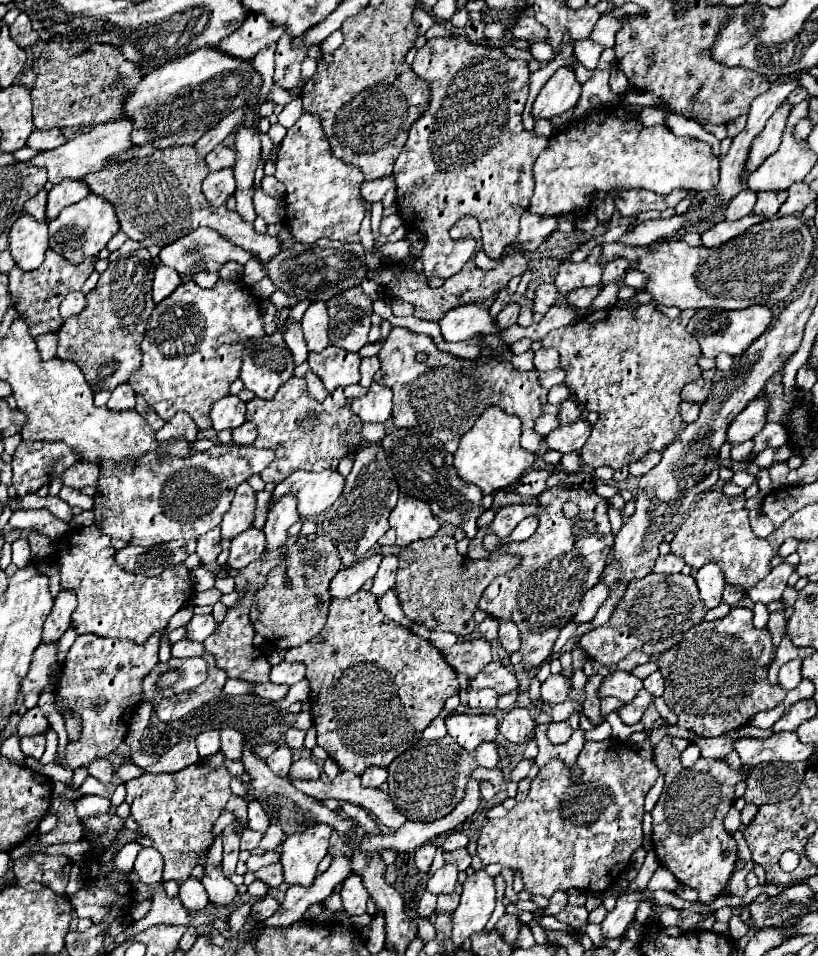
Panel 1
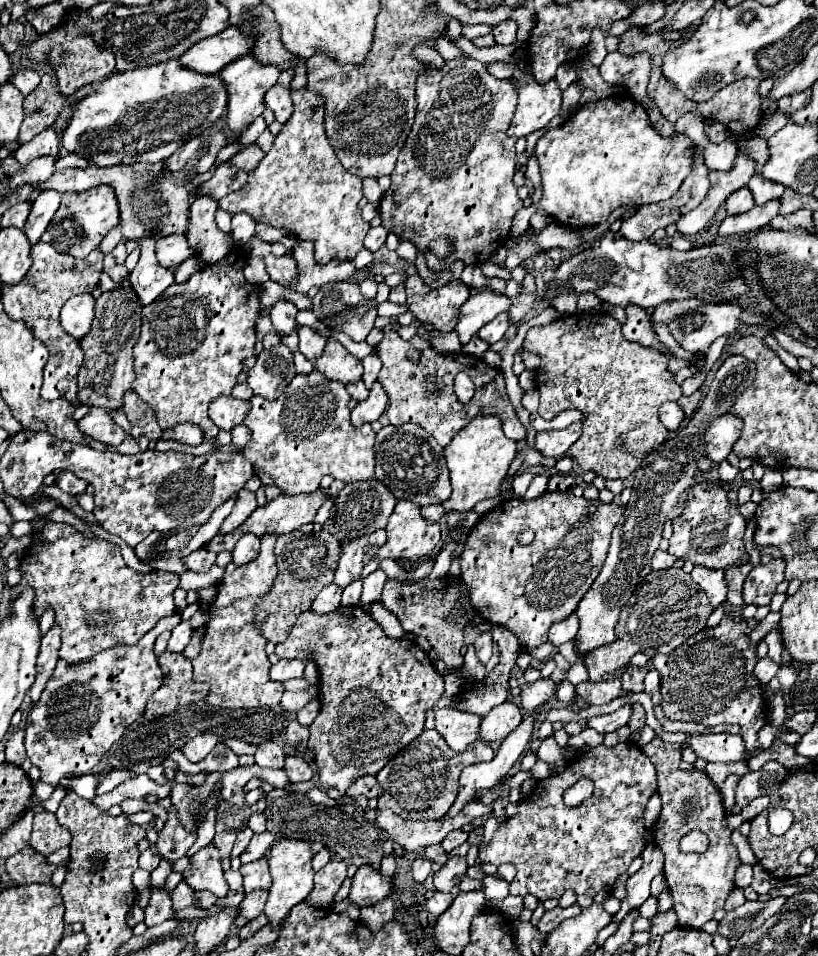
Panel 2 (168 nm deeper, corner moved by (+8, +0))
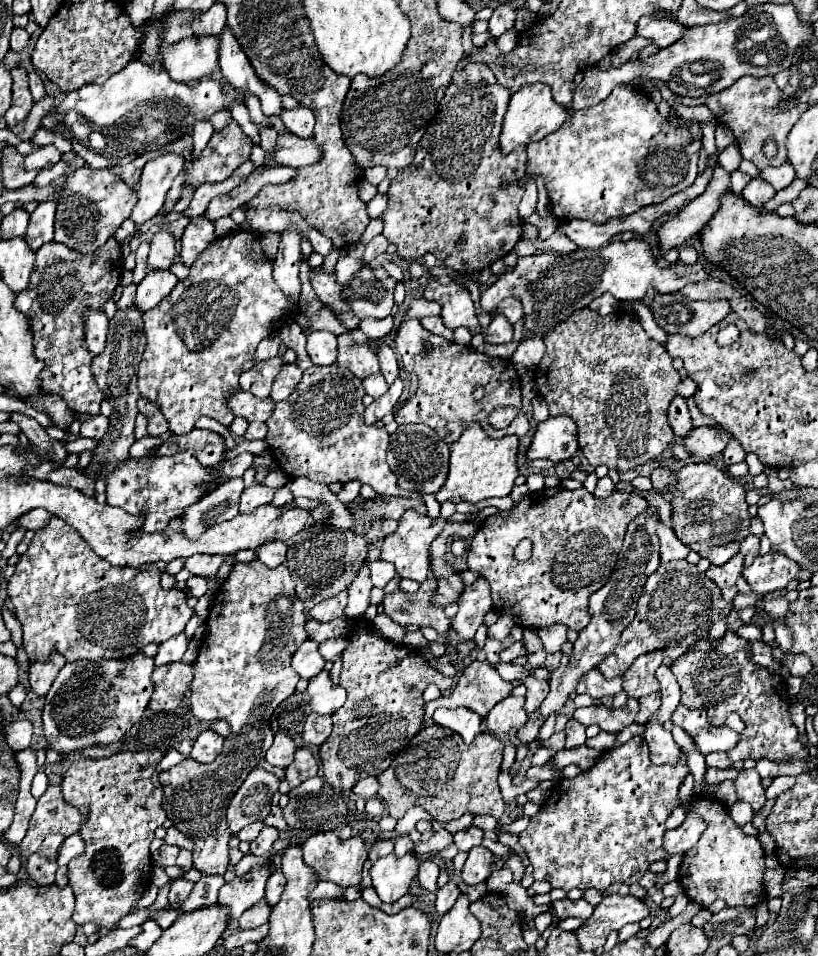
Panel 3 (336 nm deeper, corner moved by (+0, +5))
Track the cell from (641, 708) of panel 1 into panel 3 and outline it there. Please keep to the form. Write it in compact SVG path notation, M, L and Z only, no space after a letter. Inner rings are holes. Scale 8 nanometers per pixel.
M629 698L623 708L605 708L605 706L591 706L591 708L577 708L573 718L579 720L583 726L597 724L605 732L621 732L629 724L635 722L639 710L639 702Z

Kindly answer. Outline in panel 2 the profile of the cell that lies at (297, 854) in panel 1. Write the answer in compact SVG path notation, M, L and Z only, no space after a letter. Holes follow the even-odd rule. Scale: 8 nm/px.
M283 839L279 843L273 845L273 849L269 851L269 869L271 869L271 877L273 877L273 885L269 889L269 899L265 905L265 915L269 917L269 925L273 929L279 929L279 925L283 923L283 919L289 915L291 907L295 907L297 903L305 901L309 897L309 893L313 891L313 867L311 867L311 845L307 841L299 841L299 839Z

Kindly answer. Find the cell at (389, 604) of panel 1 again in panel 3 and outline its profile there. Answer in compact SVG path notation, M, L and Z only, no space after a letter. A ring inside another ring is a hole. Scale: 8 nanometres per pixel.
M377 614L375 616L375 620L373 620L373 628L377 628L377 632L381 632L381 636L385 636L385 638L389 638L389 640L393 640L393 642L403 642L403 638L405 638L405 634L407 634L407 628L405 626L401 626L401 624L397 624L397 622L393 622L387 614Z

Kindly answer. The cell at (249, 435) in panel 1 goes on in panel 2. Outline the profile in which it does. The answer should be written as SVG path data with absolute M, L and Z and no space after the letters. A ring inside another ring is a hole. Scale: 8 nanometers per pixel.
M237 425L233 431L231 431L231 435L233 435L233 447L245 447L247 445L247 441L251 439L251 431L245 427L245 425Z

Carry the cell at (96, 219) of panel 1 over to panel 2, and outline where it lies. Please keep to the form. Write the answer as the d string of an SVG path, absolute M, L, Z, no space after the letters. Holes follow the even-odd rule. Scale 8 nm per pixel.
M97 185L83 193L65 193L61 197L61 207L53 215L41 241L51 243L61 253L69 253L73 257L83 259L103 241L103 237L117 223L119 223L119 205L117 205L115 191L109 185Z

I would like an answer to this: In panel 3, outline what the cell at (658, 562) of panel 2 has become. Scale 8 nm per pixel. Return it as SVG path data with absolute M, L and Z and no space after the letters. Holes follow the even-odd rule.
M659 524L657 528L657 536L661 542L661 562L671 562L671 560L681 560L689 554L689 546L685 546L671 528L665 528Z

